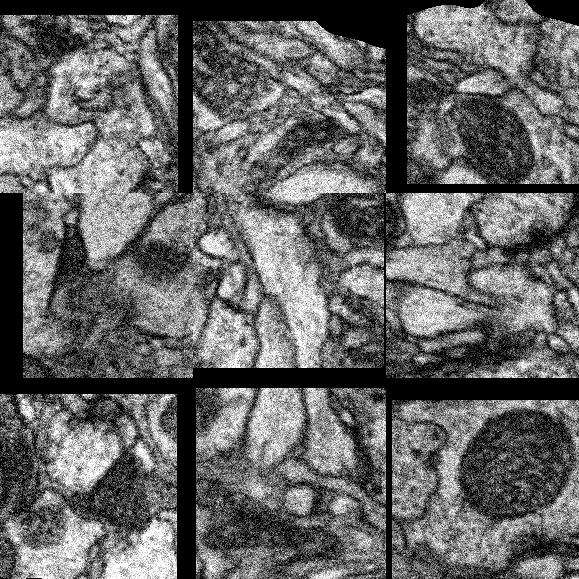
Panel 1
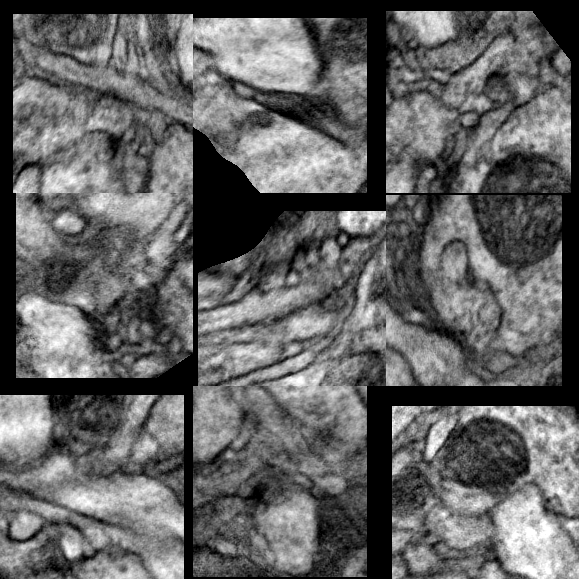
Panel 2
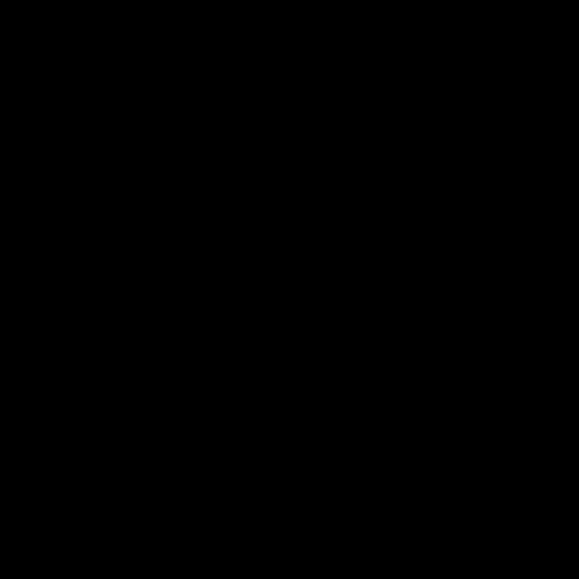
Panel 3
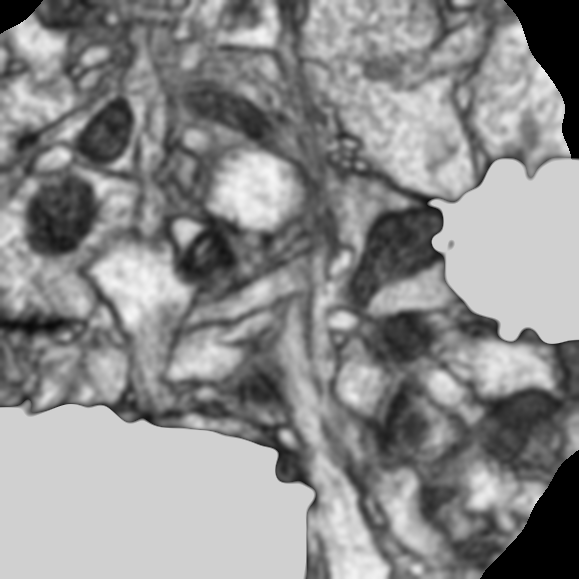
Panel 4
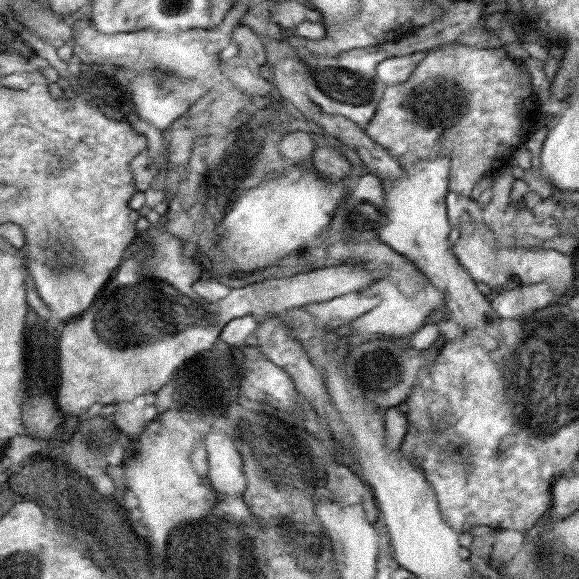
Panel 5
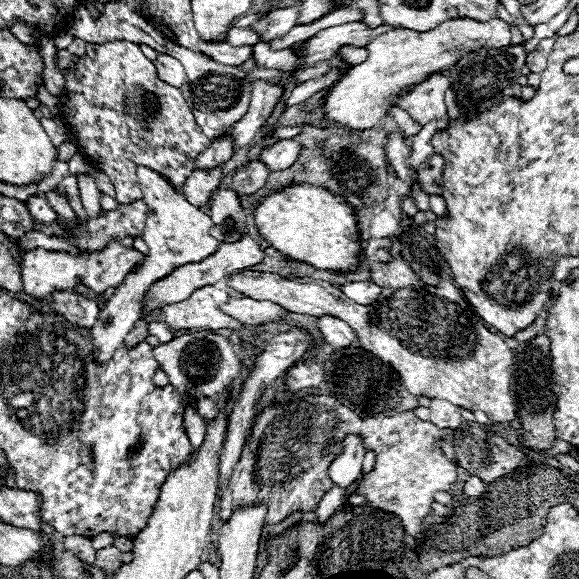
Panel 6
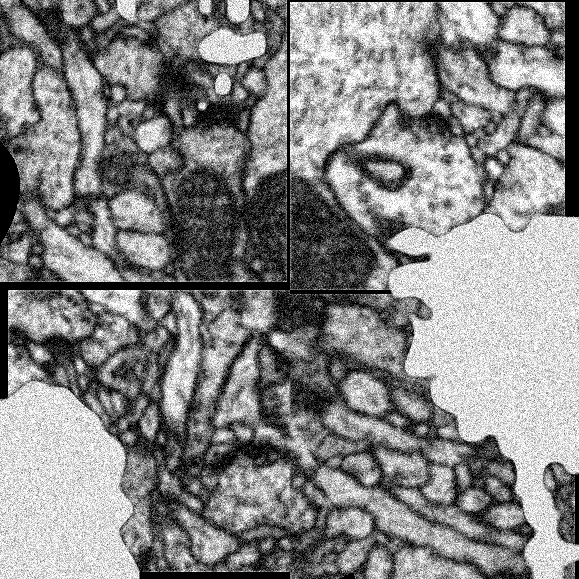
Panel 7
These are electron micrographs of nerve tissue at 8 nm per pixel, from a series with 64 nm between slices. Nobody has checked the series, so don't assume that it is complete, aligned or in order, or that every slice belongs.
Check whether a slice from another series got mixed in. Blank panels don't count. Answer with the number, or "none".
7

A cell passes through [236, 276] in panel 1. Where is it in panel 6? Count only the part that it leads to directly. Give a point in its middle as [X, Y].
[338, 334]

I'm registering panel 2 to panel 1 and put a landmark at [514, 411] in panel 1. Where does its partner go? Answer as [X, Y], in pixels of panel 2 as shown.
[482, 184]

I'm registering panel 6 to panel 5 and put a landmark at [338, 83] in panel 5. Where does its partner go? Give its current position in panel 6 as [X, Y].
[220, 88]

